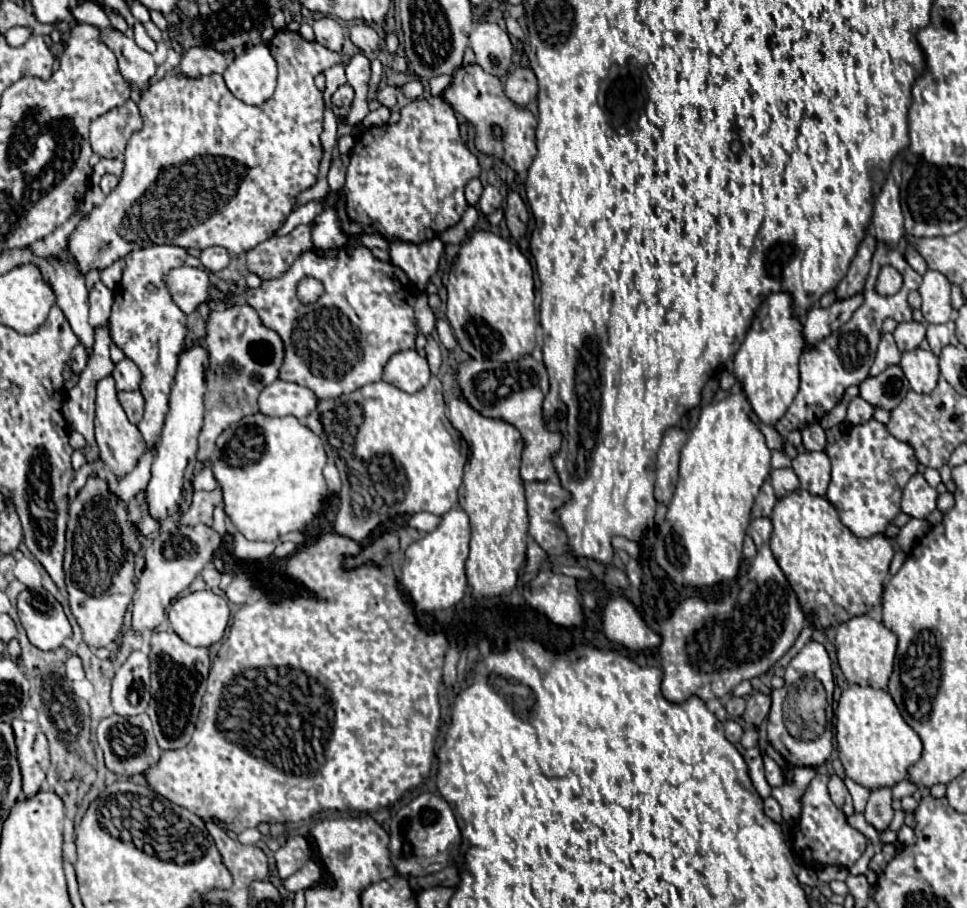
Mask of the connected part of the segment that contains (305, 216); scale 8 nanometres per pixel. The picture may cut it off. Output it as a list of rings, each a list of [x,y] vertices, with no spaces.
[[[311,201],[311,203],[307,203],[307,205],[301,205],[301,207],[293,209],[293,211],[289,213],[287,221],[283,221],[283,225],[275,231],[275,235],[277,235],[277,237],[287,235],[287,233],[291,233],[291,229],[295,229],[295,227],[301,225],[301,223],[309,225],[309,223],[315,219],[315,215],[319,215],[321,211],[323,211],[323,205],[321,205],[319,201]]]

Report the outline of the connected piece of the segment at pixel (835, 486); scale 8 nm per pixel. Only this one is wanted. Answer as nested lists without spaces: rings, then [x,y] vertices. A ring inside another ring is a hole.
[[[875,419],[851,427],[839,441],[827,445],[831,459],[831,483],[827,499],[837,509],[841,523],[857,537],[871,537],[883,533],[891,519],[901,511],[901,485],[917,473],[917,459],[907,443],[897,441],[883,423]]]

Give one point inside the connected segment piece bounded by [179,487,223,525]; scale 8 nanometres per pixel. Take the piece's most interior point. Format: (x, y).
(203, 502)

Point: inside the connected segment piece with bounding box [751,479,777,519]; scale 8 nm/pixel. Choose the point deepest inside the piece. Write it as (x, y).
(764, 502)

